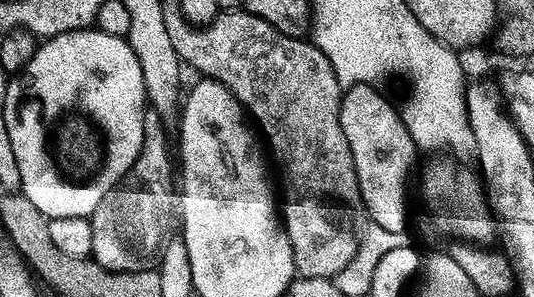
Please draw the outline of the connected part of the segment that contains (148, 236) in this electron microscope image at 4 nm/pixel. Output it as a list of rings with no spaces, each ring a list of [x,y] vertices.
[[[152,111],[146,112],[143,119],[143,147],[139,151],[137,161],[134,163],[132,172],[137,173],[137,177],[145,185],[129,185],[130,183],[122,183],[116,185],[111,191],[107,191],[107,195],[103,195],[103,203],[99,203],[99,207],[95,207],[92,217],[89,218],[91,223],[91,256],[94,261],[99,262],[104,269],[110,269],[112,273],[134,273],[135,271],[147,271],[148,269],[157,269],[161,264],[161,256],[165,254],[165,248],[168,247],[171,238],[174,236],[173,223],[175,227],[175,218],[179,213],[179,205],[175,200],[175,165],[169,162],[169,141],[165,138],[166,118],[159,113]]]

